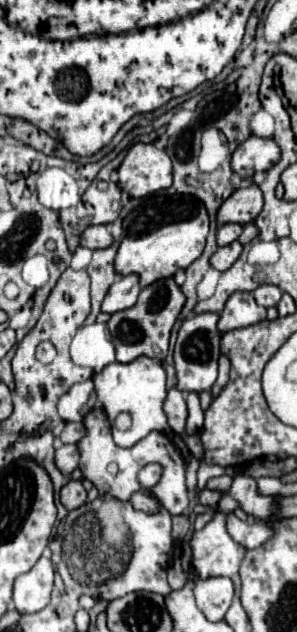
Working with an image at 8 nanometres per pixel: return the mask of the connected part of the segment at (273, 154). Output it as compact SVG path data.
M250 136L232 154L232 170L242 178L252 178L256 172L270 170L280 160L280 148L270 138Z

